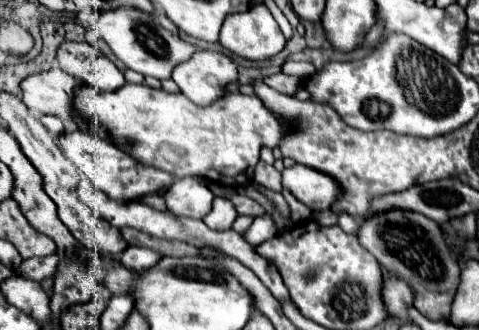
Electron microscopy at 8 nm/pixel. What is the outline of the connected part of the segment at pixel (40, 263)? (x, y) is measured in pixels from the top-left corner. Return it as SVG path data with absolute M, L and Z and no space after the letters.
M52 254L52 256L46 256L46 258L30 258L30 260L24 260L18 266L18 274L20 276L26 276L30 280L38 280L40 282L40 280L56 274L58 260L60 260L58 254Z

